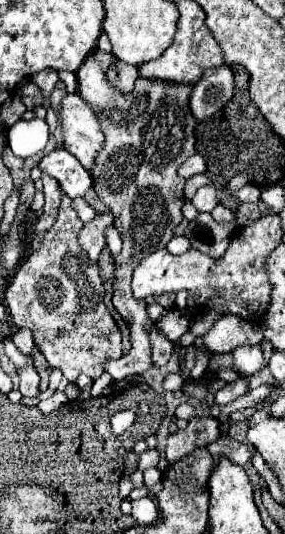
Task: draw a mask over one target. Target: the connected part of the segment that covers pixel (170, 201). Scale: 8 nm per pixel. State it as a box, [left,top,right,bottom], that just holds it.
[76,55,196,381]

